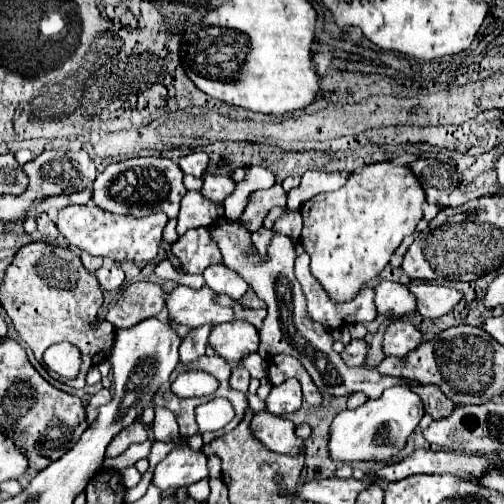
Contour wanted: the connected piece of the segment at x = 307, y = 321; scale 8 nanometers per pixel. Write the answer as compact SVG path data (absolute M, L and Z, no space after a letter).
M220 218L216 242L218 242L218 248L220 248L222 258L224 258L224 264L228 268L232 268L234 272L238 272L254 288L258 298L262 298L268 306L268 316L264 318L264 324L260 330L260 348L258 348L260 356L264 356L264 354L296 356L302 362L302 366L308 370L308 374L312 376L314 384L324 394L330 394L330 396L342 396L342 394L352 394L352 392L360 390L368 398L376 398L390 386L406 384L408 388L412 388L420 396L420 400L424 404L424 412L428 412L434 420L448 416L448 412L452 412L452 408L456 408L456 404L452 400L448 400L448 396L444 396L444 392L440 392L440 388L436 388L434 384L430 384L430 386L412 384L406 378L384 376L378 370L366 368L366 366L348 368L340 360L340 354L336 354L332 350L332 344L334 344L332 334L322 324L316 324L306 312L304 292L302 292L302 288L294 276L294 258L296 258L298 240L294 242L294 238L284 238L284 236L278 236L278 233L274 232L268 254L260 256L260 252L252 248L250 232L240 222Z

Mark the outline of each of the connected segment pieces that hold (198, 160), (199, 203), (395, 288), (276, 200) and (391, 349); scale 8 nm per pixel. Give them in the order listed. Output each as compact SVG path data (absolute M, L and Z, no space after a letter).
M192 152L192 154L184 156L184 158L180 158L178 166L182 168L184 174L192 174L192 176L196 176L196 178L202 178L202 174L204 174L206 168L208 168L208 160L210 160L210 158L208 158L206 152Z
M188 192L182 198L182 208L178 214L178 234L182 236L190 228L210 226L214 220L224 216L224 208L204 198L200 192Z
M382 280L374 292L376 292L376 308L386 318L404 318L416 312L416 298L402 284Z
M274 184L268 190L256 190L248 198L248 206L242 212L240 222L250 232L254 232L254 230L258 230L262 226L262 222L264 222L264 218L266 218L270 208L284 206L284 204L286 204L286 192L282 190L280 184Z
M392 322L384 334L384 352L388 356L404 358L410 350L422 344L422 334L410 322Z

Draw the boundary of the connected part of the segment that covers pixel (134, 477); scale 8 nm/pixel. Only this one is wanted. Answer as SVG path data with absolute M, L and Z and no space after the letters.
M128 466L128 468L121 472L122 483L126 489L134 488L140 482L140 478L142 478L142 474L134 466Z

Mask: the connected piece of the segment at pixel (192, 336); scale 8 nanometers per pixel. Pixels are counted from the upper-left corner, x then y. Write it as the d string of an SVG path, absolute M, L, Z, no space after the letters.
M200 326L200 328L190 330L190 332L184 336L184 340L182 340L182 344L180 344L180 362L188 364L188 362L198 360L200 356L204 356L210 328L212 328L212 326Z

